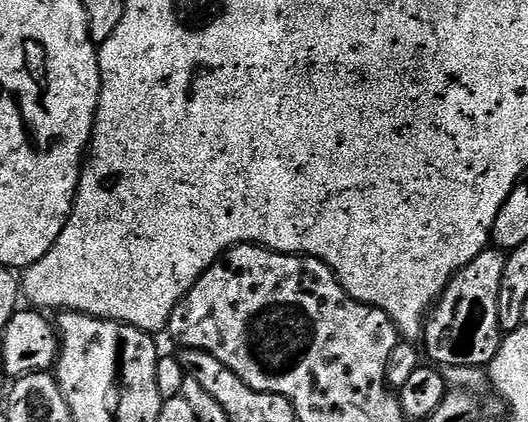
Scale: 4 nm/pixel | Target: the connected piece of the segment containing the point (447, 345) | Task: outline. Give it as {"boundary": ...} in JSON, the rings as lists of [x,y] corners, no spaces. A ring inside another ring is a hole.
{"boundary":[[[490,246],[479,254],[463,270],[459,270],[449,280],[445,292],[433,305],[425,322],[423,333],[423,350],[434,365],[442,369],[479,368],[484,369],[499,354],[499,346],[503,339],[501,322],[499,320],[499,288],[503,282],[506,253]]]}

